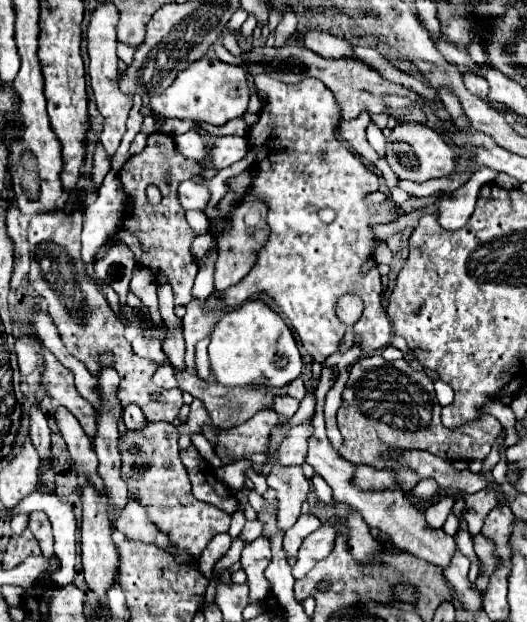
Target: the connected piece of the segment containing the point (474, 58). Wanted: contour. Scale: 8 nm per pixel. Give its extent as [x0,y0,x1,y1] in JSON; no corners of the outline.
[467,38,491,68]

